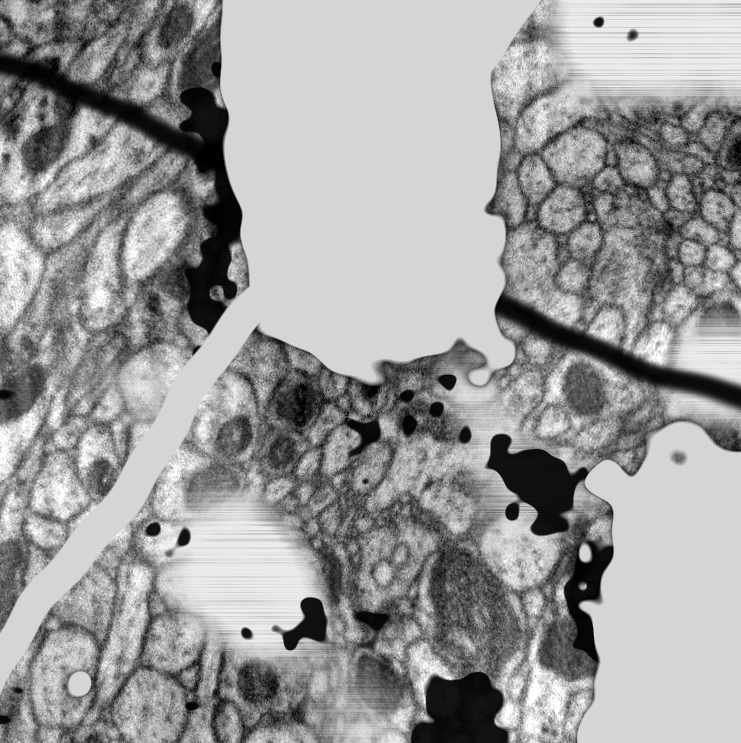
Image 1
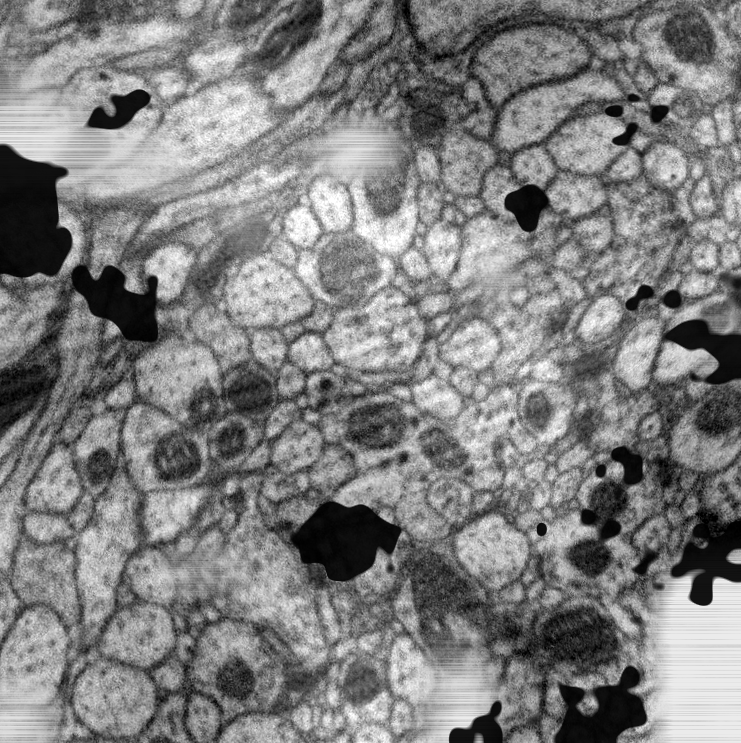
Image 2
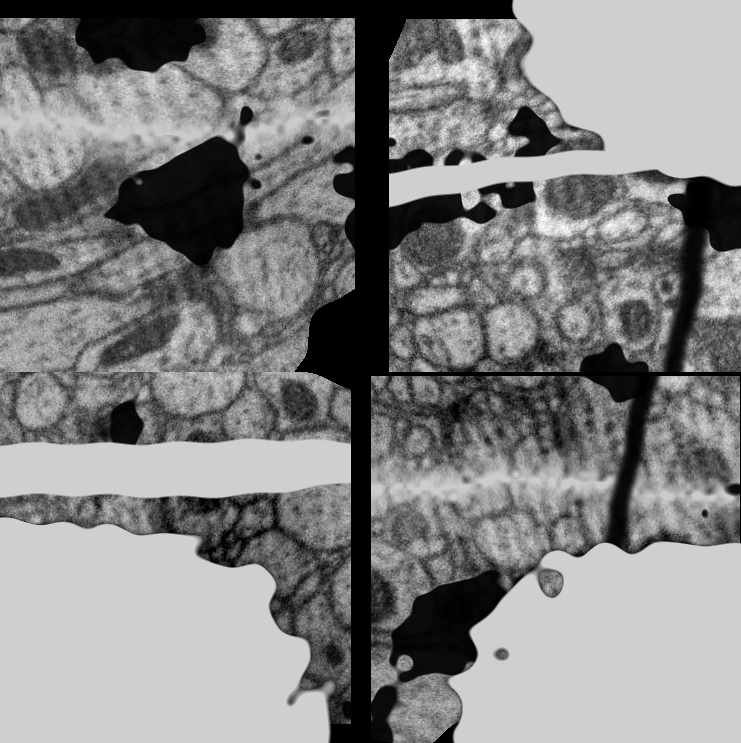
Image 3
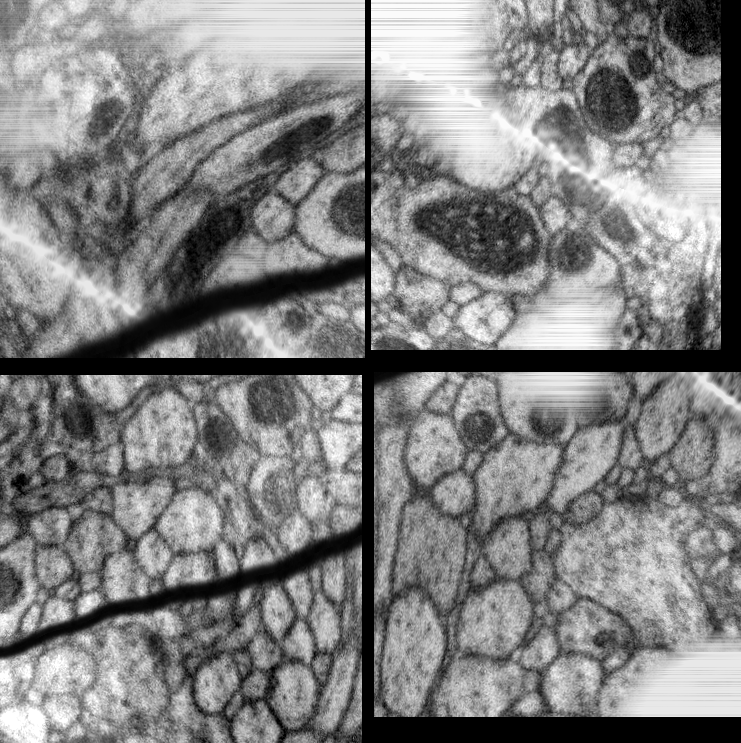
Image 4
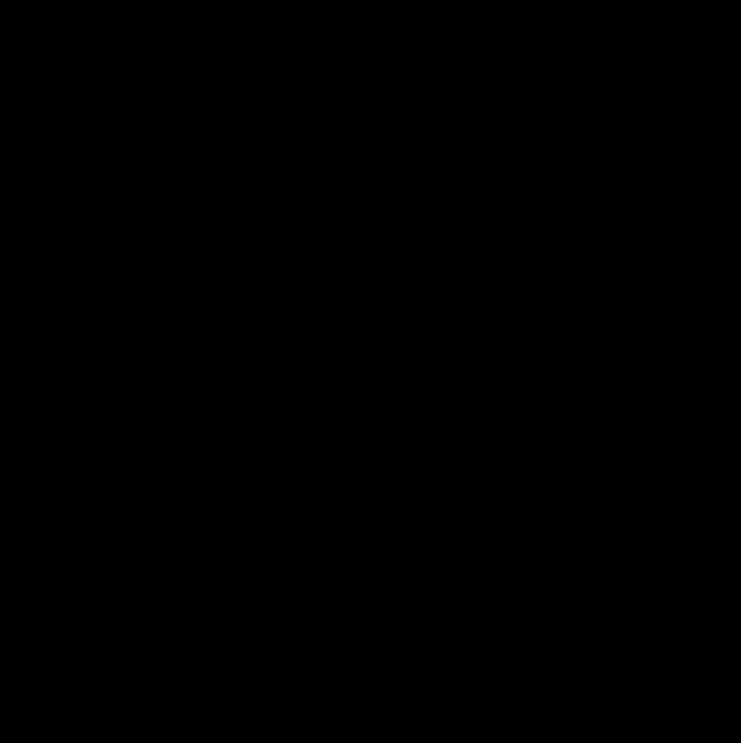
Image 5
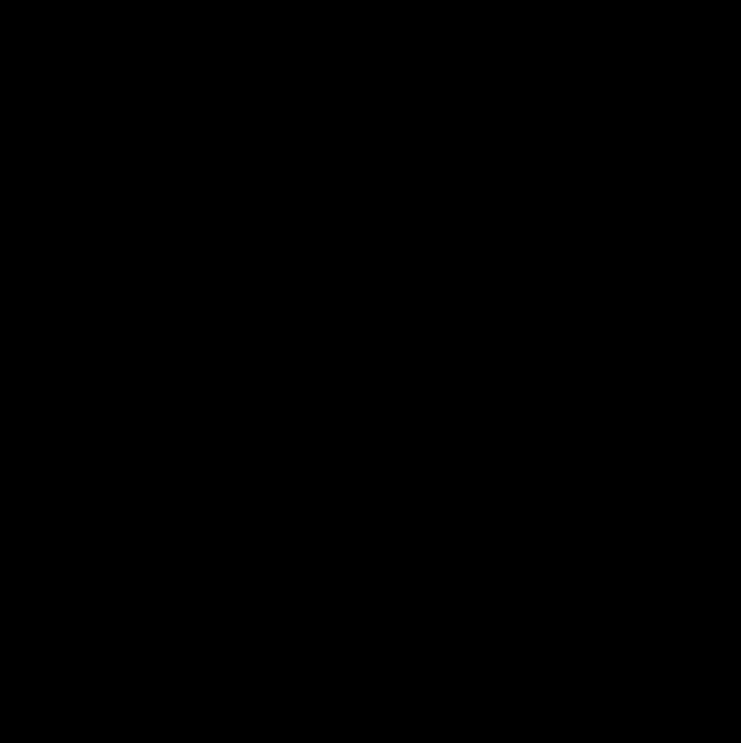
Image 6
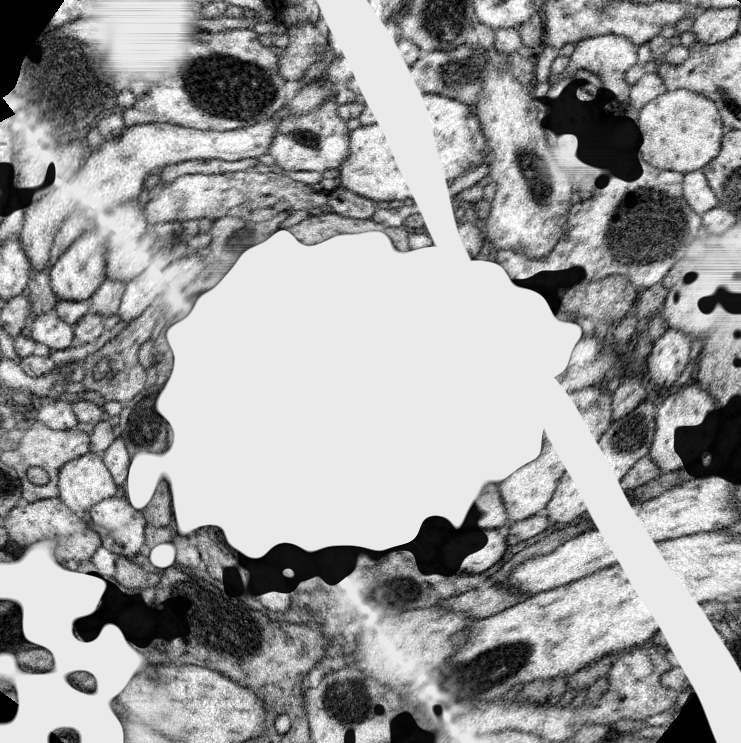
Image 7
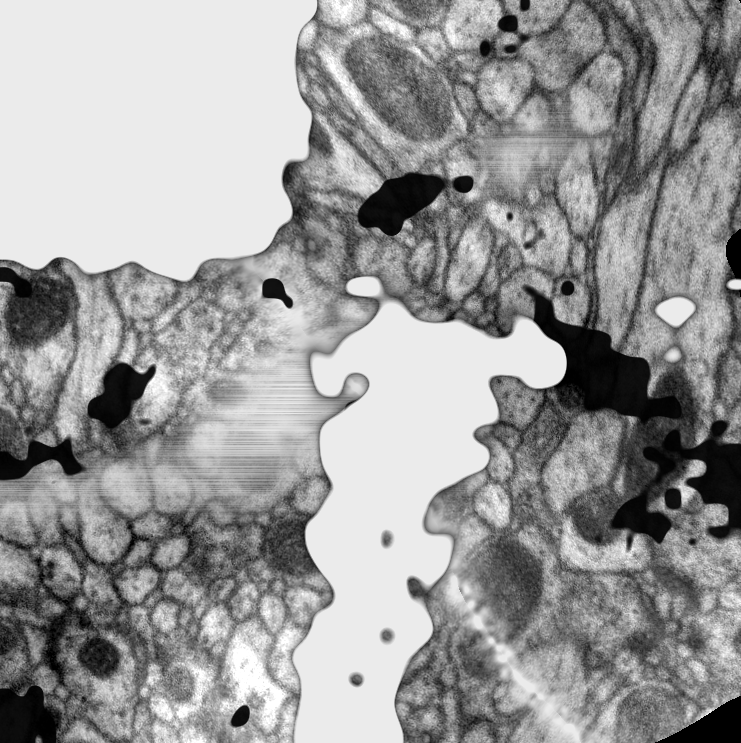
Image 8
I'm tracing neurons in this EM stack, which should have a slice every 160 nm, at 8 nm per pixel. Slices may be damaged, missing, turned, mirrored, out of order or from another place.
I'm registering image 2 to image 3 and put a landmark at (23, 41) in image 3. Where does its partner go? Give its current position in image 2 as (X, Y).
(268, 396)

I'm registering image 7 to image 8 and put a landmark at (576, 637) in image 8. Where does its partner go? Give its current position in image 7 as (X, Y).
(237, 720)

